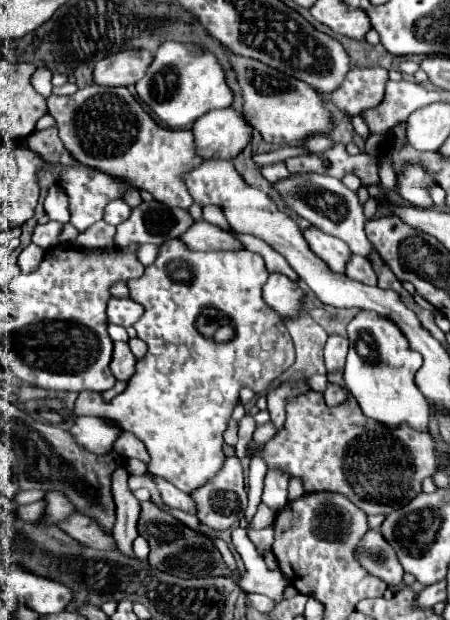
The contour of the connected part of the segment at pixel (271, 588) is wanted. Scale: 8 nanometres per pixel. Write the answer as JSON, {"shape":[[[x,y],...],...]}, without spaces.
{"shape":[[[236,528],[232,532],[232,546],[240,554],[242,564],[244,564],[238,576],[238,586],[244,592],[250,592],[250,594],[258,592],[258,594],[270,596],[272,600],[280,602],[288,580],[282,576],[282,572],[268,570],[268,566],[264,564],[264,558],[258,556],[244,528]]]}

